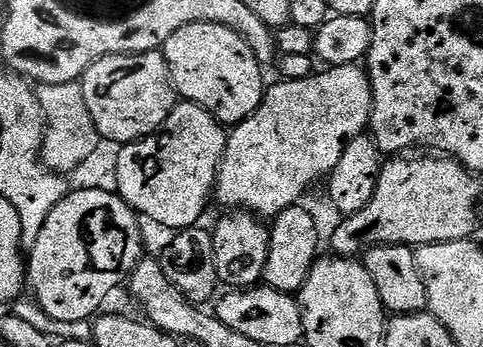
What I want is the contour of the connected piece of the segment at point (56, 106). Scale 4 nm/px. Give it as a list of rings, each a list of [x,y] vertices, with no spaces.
[[[80,82],[42,85],[37,95],[48,124],[41,158],[50,172],[69,175],[92,155],[102,139],[85,104],[83,86]]]

